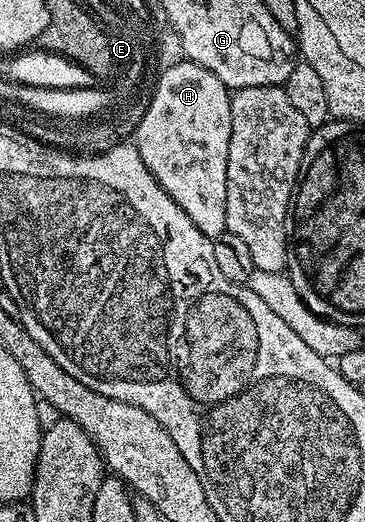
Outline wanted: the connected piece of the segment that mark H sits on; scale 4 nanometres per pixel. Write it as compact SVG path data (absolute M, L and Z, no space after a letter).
M178 60L159 78L159 83L155 86L155 91L151 94L151 103L146 103L143 114L137 119L133 131L133 144L137 148L137 152L141 156L141 160L145 160L145 168L151 170L153 175L161 184L161 188L170 198L179 205L185 212L185 216L189 216L189 220L193 220L193 224L197 224L197 228L201 228L201 232L207 238L214 239L217 235L224 233L227 229L227 221L225 220L225 196L227 195L227 161L229 160L229 132L231 131L231 95L232 91L221 80L217 80L217 76L213 76L213 72L209 72L209 68L198 66L196 62L186 60Z

